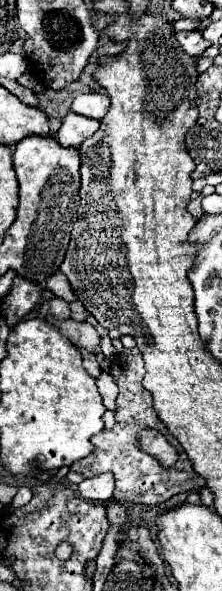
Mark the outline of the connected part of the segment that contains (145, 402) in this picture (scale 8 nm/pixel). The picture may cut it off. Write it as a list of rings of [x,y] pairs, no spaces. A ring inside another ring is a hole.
[[[134,348],[132,352],[124,354],[118,362],[112,364],[112,372],[110,372],[120,388],[118,398],[116,398],[116,424],[112,430],[104,430],[96,436],[92,436],[92,444],[94,444],[94,452],[84,458],[82,462],[76,462],[74,466],[70,466],[70,472],[78,472],[84,478],[90,476],[98,476],[102,472],[112,472],[116,478],[116,490],[114,490],[114,498],[120,502],[136,502],[136,504],[162,504],[168,498],[172,498],[178,492],[190,492],[190,490],[198,490],[206,486],[206,480],[202,476],[198,476],[190,464],[190,460],[186,458],[180,442],[168,432],[168,428],[162,424],[162,420],[158,418],[154,406],[152,406],[152,394],[144,390],[142,386],[142,376],[144,376],[144,362],[142,362],[142,354]],[[144,426],[156,428],[160,430],[168,442],[178,450],[178,462],[172,468],[162,468],[158,462],[150,462],[150,456],[144,454],[140,448],[136,448],[136,432],[142,430]]]

